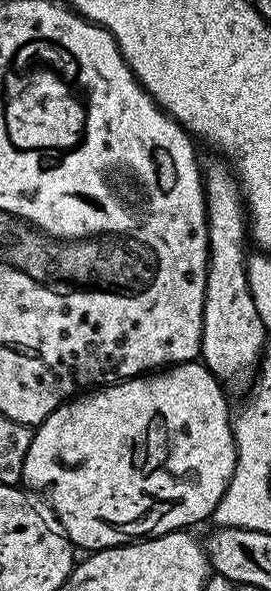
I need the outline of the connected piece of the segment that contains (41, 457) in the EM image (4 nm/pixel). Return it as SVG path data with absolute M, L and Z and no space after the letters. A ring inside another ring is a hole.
M195 359L163 367L149 375L130 377L114 385L103 385L85 395L79 395L69 403L61 405L56 411L52 411L52 415L48 415L48 419L44 419L41 425L33 430L28 455L24 459L21 484L27 490L35 489L36 492L42 493L47 489L50 492L50 505L54 508L55 515L58 516L57 524L61 532L66 534L71 545L79 550L86 549L82 551L111 549L113 545L124 545L139 539L189 530L194 527L190 525L200 524L205 517L206 520L213 518L238 462L238 452L234 446L232 408L230 409L229 403L226 402L225 392L227 393L227 390L215 377L213 371L201 360Z

